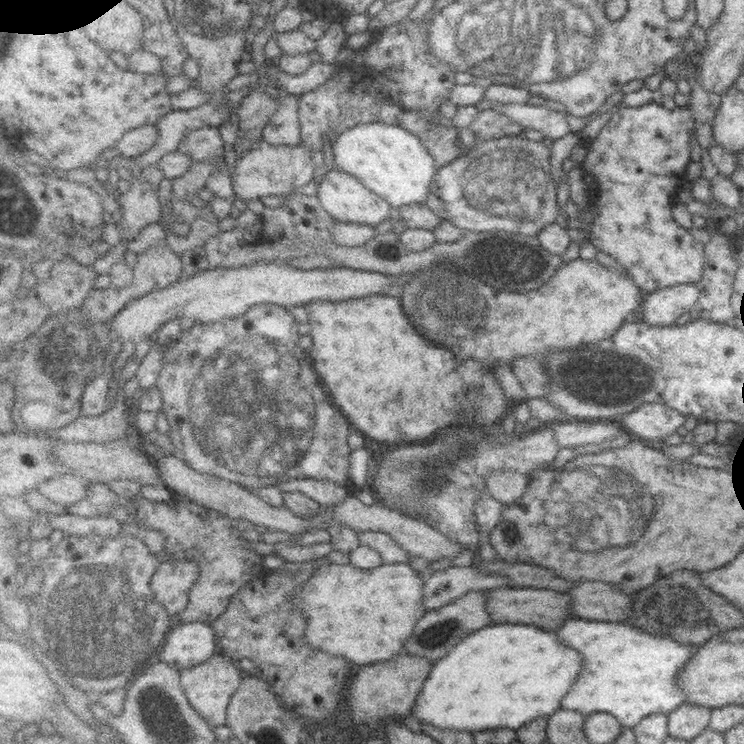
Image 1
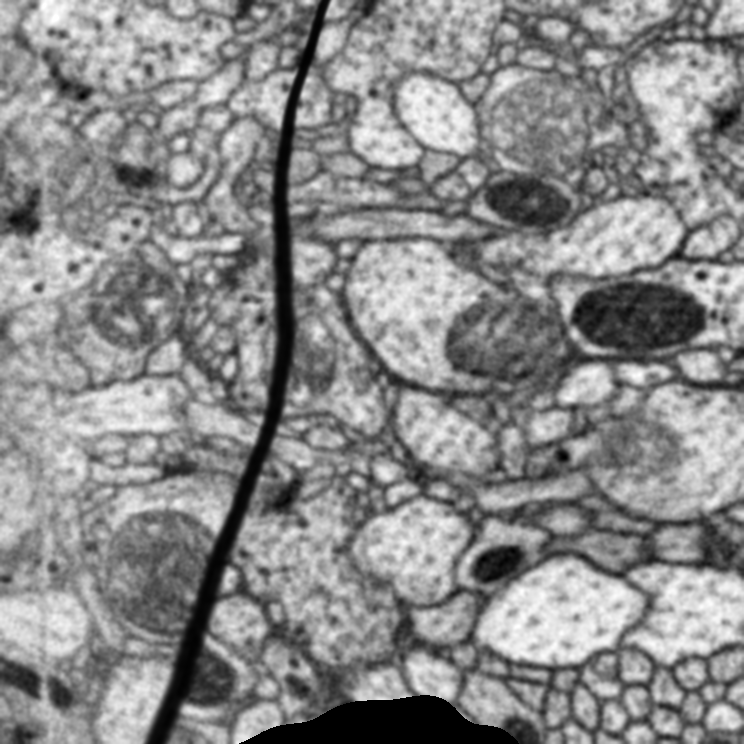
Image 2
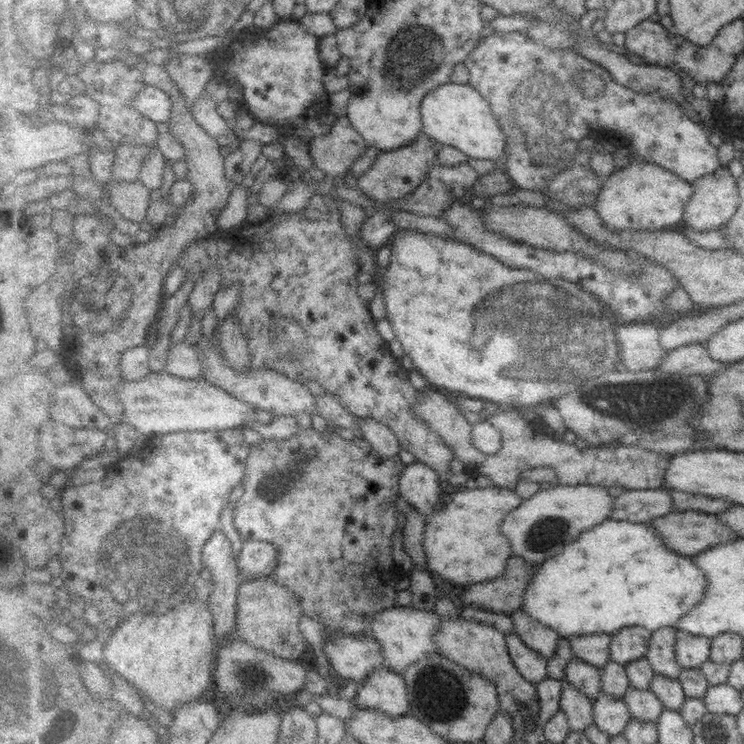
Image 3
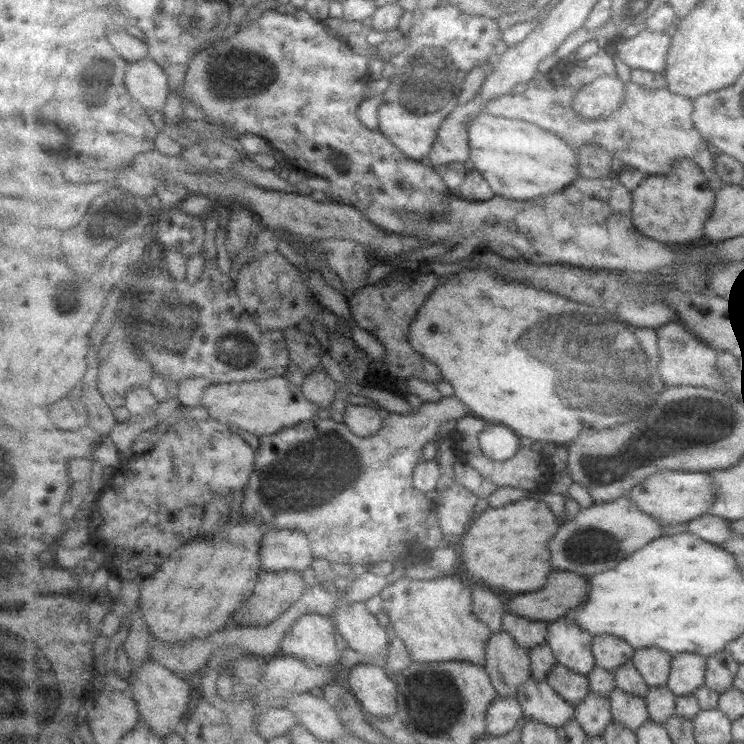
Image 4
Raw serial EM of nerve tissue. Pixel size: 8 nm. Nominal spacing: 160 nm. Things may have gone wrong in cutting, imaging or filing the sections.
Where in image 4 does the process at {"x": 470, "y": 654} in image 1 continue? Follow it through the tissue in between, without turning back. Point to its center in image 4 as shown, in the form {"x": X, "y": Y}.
{"x": 681, "y": 594}

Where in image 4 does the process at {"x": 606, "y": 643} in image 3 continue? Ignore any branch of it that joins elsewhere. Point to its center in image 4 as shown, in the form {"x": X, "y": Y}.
{"x": 573, "y": 645}

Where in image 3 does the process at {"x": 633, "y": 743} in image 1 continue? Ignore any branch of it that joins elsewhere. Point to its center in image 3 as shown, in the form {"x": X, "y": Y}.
{"x": 661, "y": 655}

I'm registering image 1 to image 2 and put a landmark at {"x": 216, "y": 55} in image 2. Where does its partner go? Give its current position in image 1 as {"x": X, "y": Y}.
{"x": 160, "y": 108}

